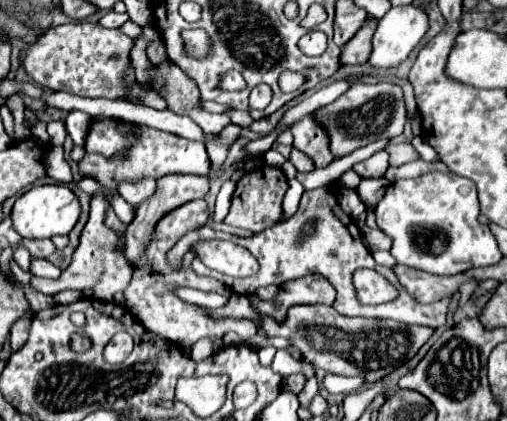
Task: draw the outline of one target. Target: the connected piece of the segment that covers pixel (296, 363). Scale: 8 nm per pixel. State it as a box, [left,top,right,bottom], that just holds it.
[272,349,316,379]

